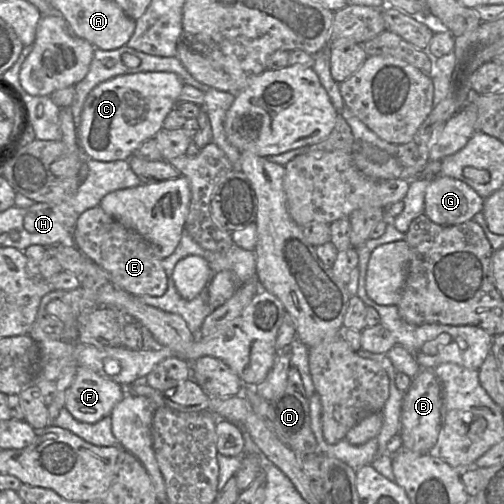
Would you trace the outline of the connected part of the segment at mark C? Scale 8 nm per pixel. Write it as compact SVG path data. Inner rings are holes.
M171 72L121 75L97 85L85 100L78 141L82 151L96 161L129 160L140 145L163 129L168 113L176 107L185 83Z

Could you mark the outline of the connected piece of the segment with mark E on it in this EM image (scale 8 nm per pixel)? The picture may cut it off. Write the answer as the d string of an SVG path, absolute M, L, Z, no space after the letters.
M100 206L90 208L80 215L73 231L72 243L101 267L115 286L134 296L161 296L167 289L168 278L159 249L105 213Z

